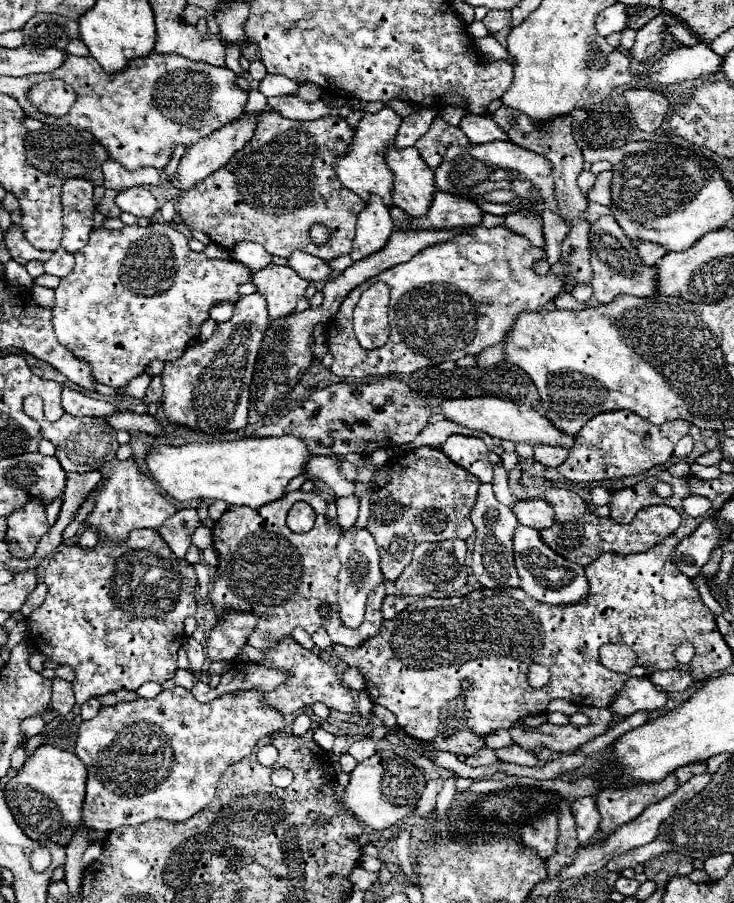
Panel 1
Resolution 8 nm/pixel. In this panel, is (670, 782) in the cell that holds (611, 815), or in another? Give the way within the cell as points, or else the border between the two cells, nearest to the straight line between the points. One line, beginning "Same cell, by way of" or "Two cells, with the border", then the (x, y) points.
Same cell, by way of (626, 802)

